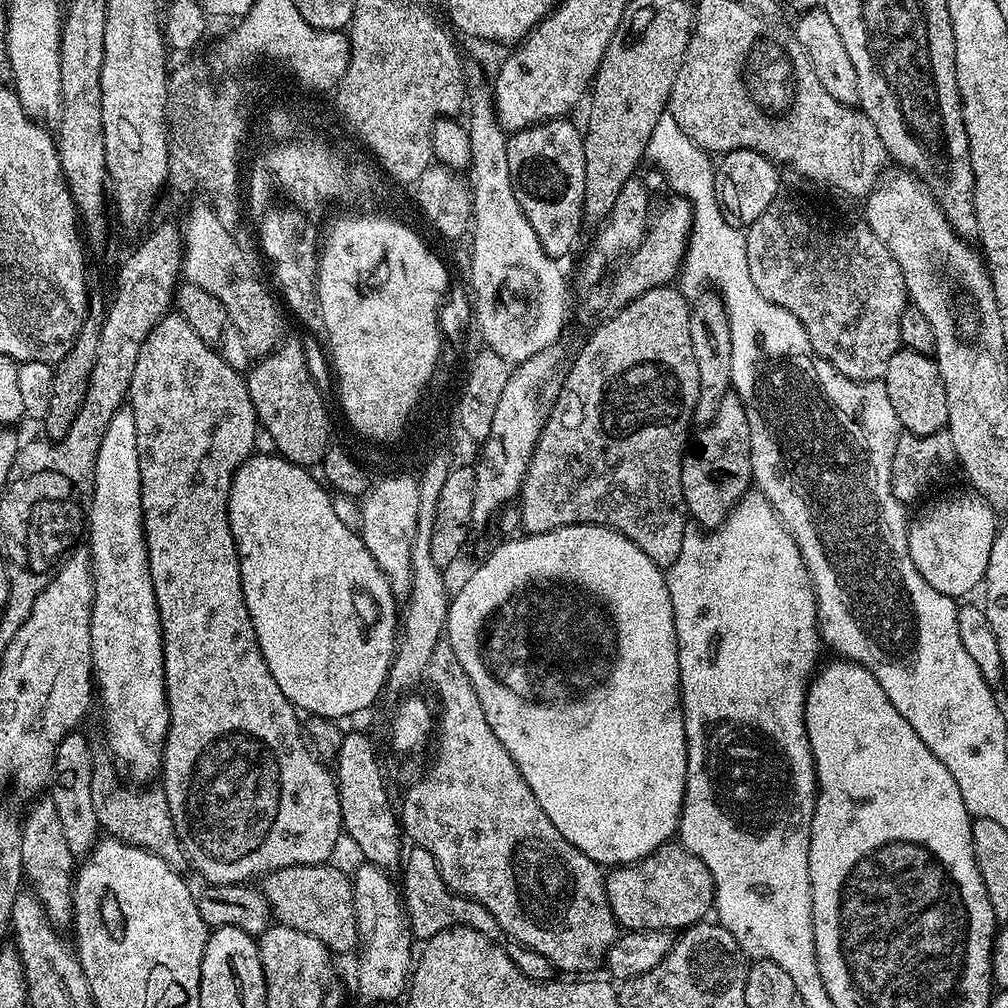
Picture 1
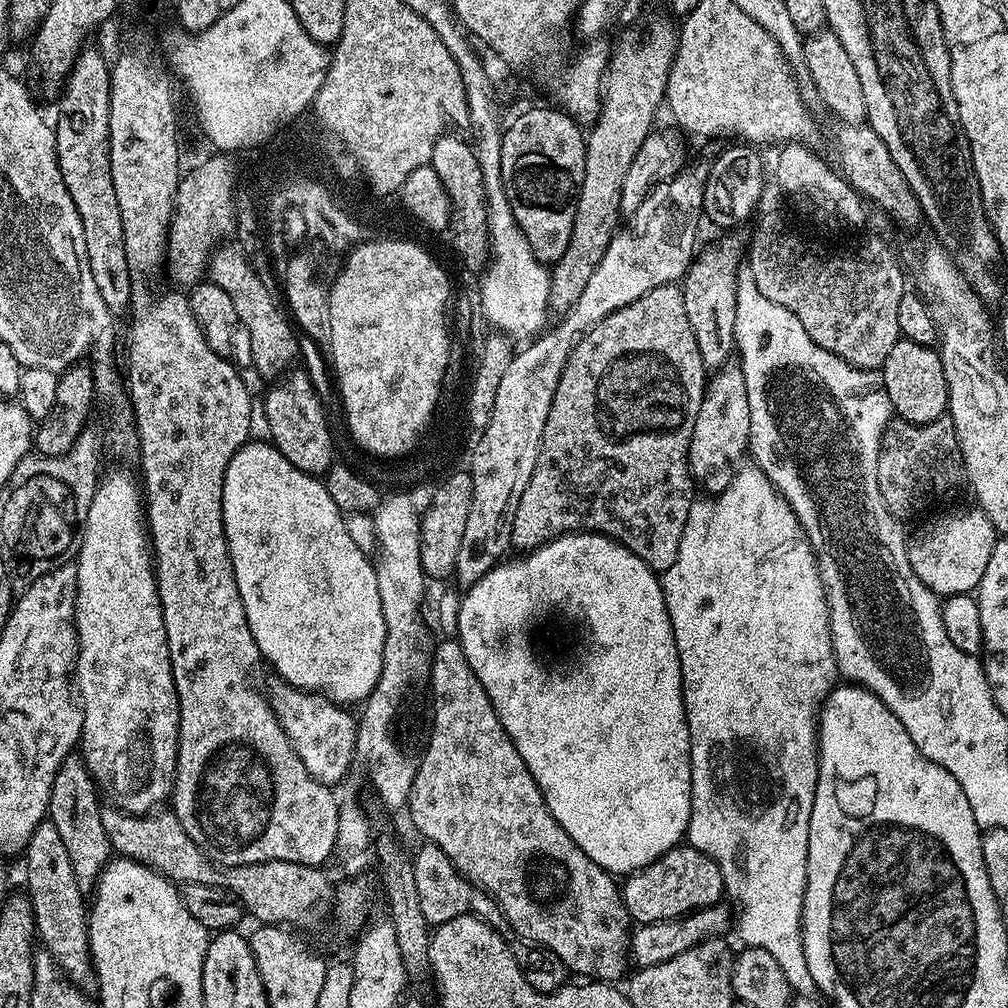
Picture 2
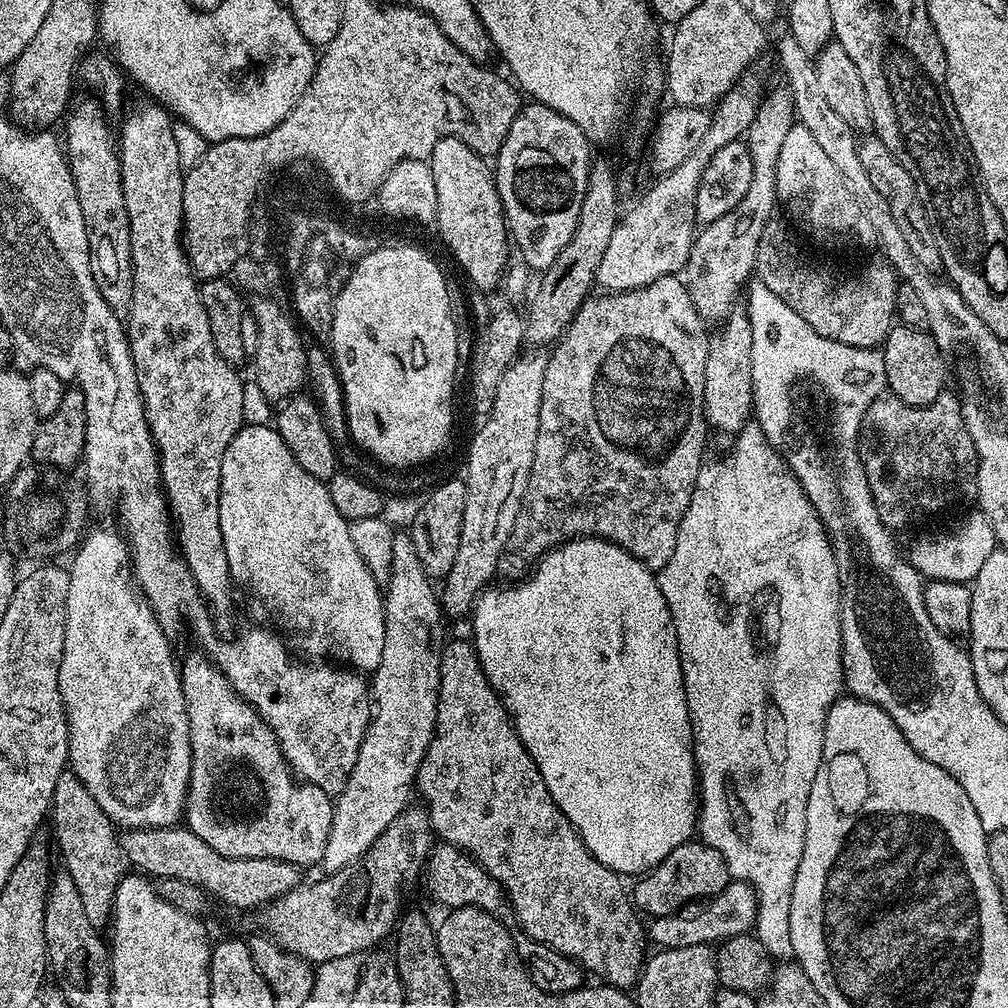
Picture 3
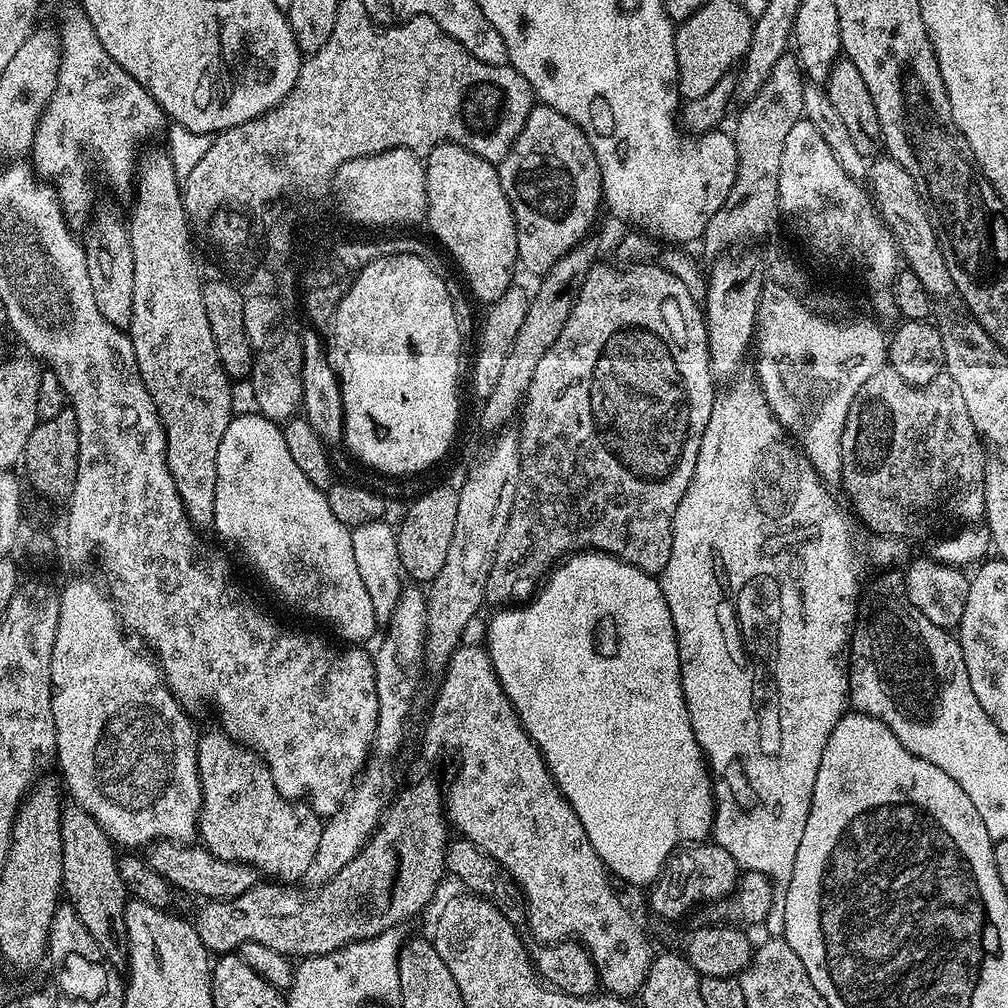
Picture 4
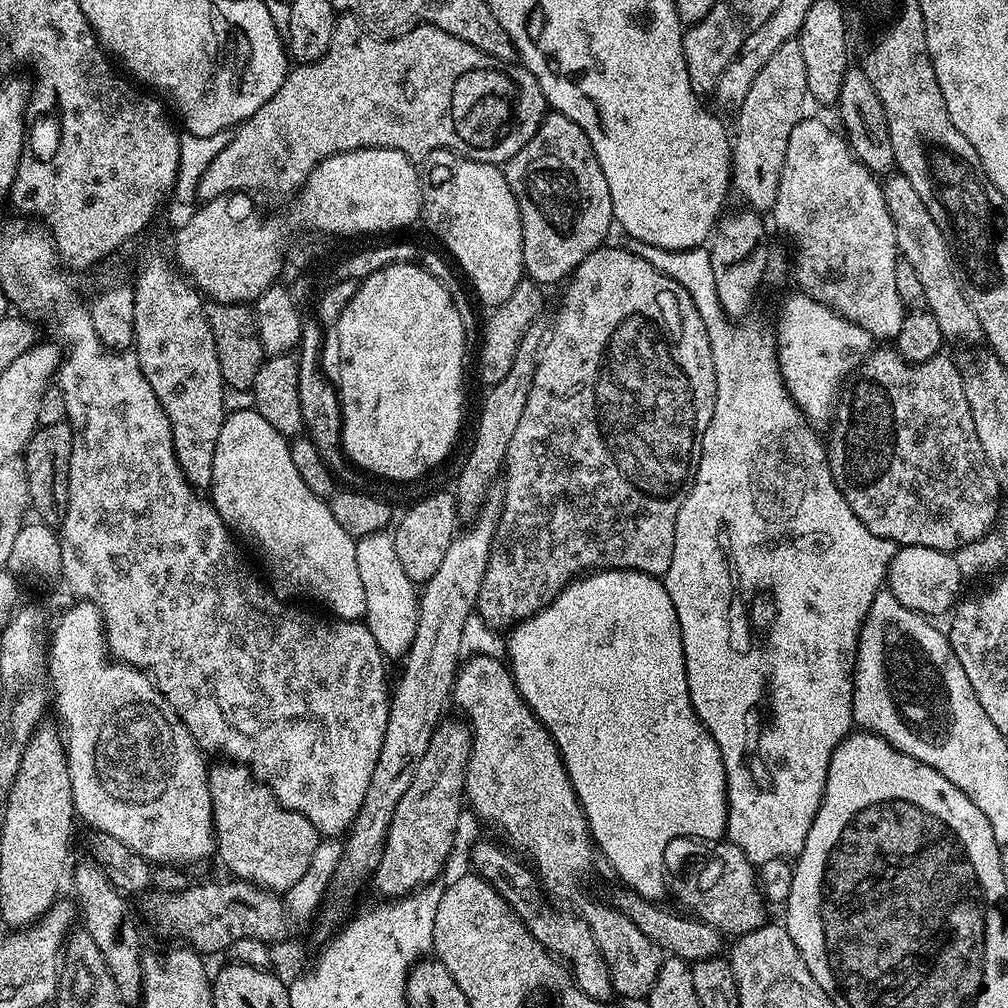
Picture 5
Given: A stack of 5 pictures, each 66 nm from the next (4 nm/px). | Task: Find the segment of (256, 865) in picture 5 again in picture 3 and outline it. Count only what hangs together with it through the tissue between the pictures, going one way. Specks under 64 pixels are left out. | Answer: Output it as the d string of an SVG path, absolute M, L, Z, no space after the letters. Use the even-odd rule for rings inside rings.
M190 653L179 670L190 718L192 751L188 801L183 814L188 829L226 858L270 858L297 866L319 865L326 854L326 838L330 838L333 797L318 786L297 779L268 723L237 694L207 655Z

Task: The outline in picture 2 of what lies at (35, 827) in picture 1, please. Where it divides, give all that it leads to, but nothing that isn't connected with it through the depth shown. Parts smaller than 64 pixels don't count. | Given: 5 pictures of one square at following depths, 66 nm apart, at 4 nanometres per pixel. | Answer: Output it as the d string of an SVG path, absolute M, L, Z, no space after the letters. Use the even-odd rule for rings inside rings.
M45 818L28 839L28 846L22 853L22 859L28 863L28 889L26 895L32 901L32 913L36 919L36 936L45 951L54 958L56 965L64 972L65 978L81 990L96 988L96 972L92 968L92 955L88 945L88 915L86 913L86 896L74 878L74 866L70 866L70 854L66 854L66 845L58 834L58 826Z

